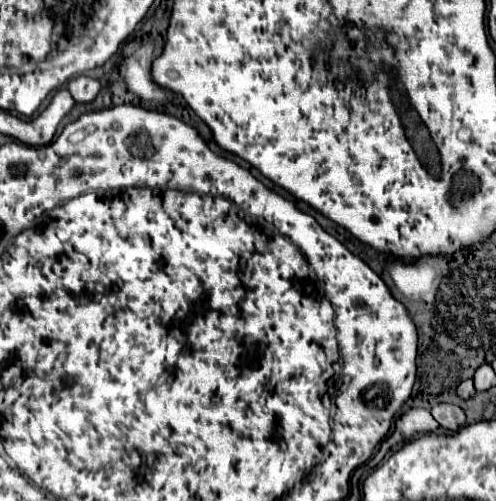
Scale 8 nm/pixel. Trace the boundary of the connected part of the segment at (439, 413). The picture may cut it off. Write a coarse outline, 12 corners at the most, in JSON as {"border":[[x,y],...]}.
{"border":[[439,403],[431,415],[451,433],[465,425],[463,409]]}

